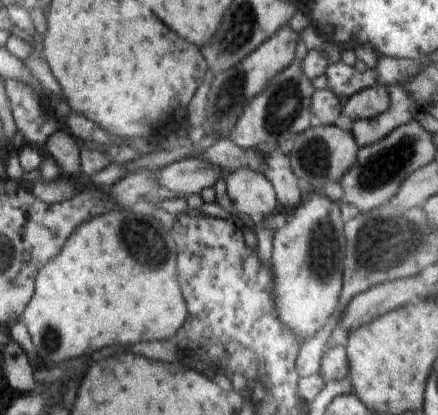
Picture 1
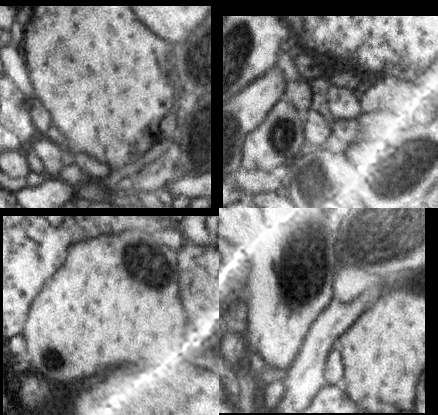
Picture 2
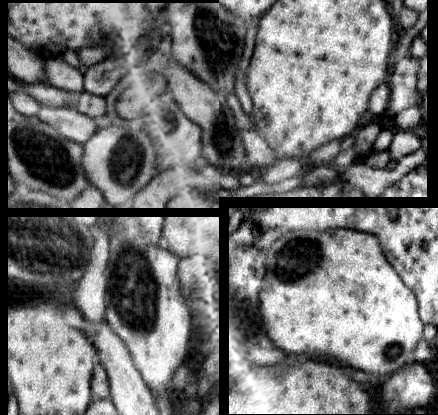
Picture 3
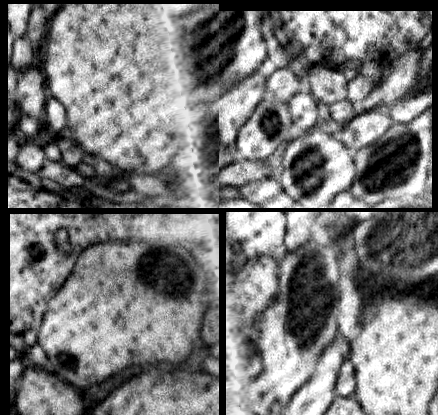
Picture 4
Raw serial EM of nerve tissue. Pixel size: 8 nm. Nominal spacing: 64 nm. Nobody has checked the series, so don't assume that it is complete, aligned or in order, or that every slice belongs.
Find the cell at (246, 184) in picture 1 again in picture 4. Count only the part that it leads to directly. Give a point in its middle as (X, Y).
(256, 225)

